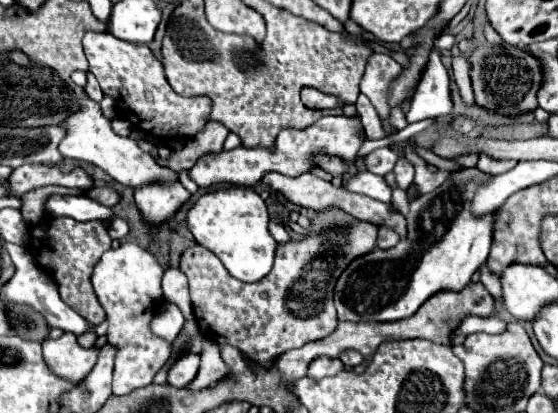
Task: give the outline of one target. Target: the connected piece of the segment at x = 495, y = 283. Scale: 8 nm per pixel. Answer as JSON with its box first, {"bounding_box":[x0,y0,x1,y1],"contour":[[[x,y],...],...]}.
{"bounding_box":[479,264,501,300],"contour":[[[485,264],[481,266],[481,270],[479,270],[479,282],[487,288],[487,292],[495,298],[495,300],[501,300],[501,284],[499,284],[499,278],[497,278],[497,274],[493,274]]]}

